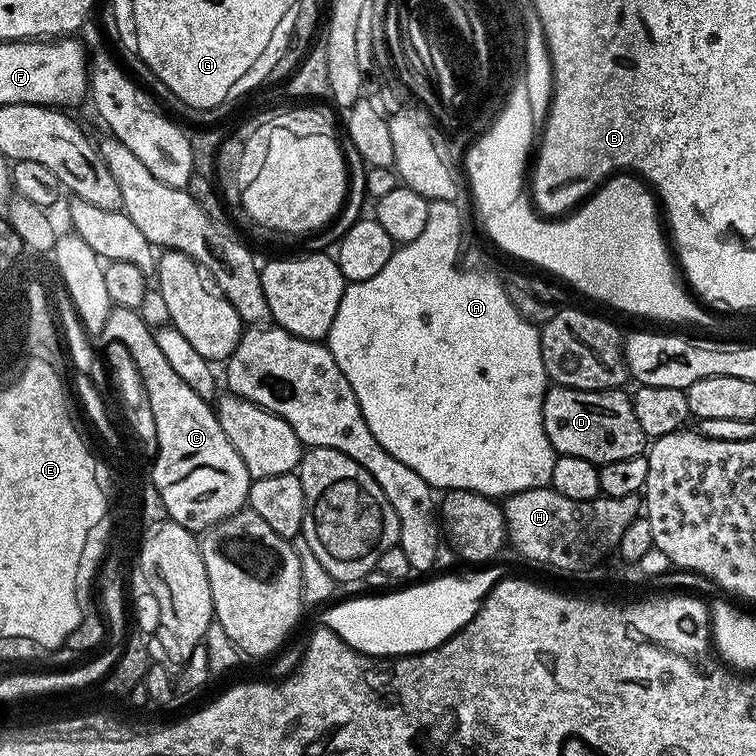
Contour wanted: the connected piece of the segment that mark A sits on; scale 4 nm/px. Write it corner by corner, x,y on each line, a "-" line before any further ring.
454,200
431,201
422,234
418,234
414,242
406,242
395,249
394,256
398,263
382,266
382,270
378,270
374,278
353,280
345,287
342,302
338,302
338,314
334,314
334,326
330,326
326,343
334,354
334,362
338,362
342,374
346,374
346,382
350,382
358,398
360,409
366,418
366,426
370,426
370,434
374,434
374,438
378,438
383,448
394,458
398,458
398,462
410,466
414,474
422,474
422,478
426,478
426,482
434,490
457,488
491,498
507,498
519,492
551,485
558,453
552,449
550,438
546,438
546,426
542,422
544,393
548,391
550,381
546,366
542,362
540,328
527,321
515,308
514,302
507,294
505,281
499,275
492,280
488,280
488,276
460,276
460,272
452,268
456,232
461,232
466,227
460,206

